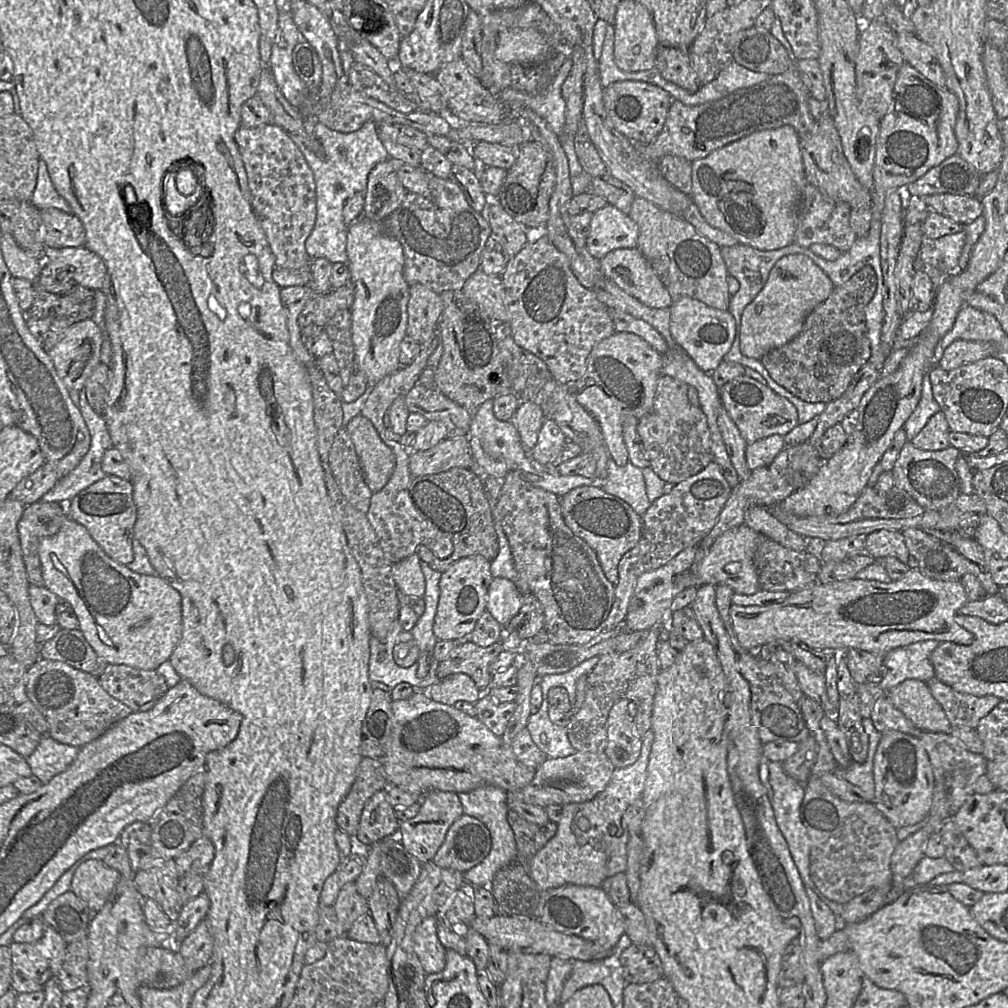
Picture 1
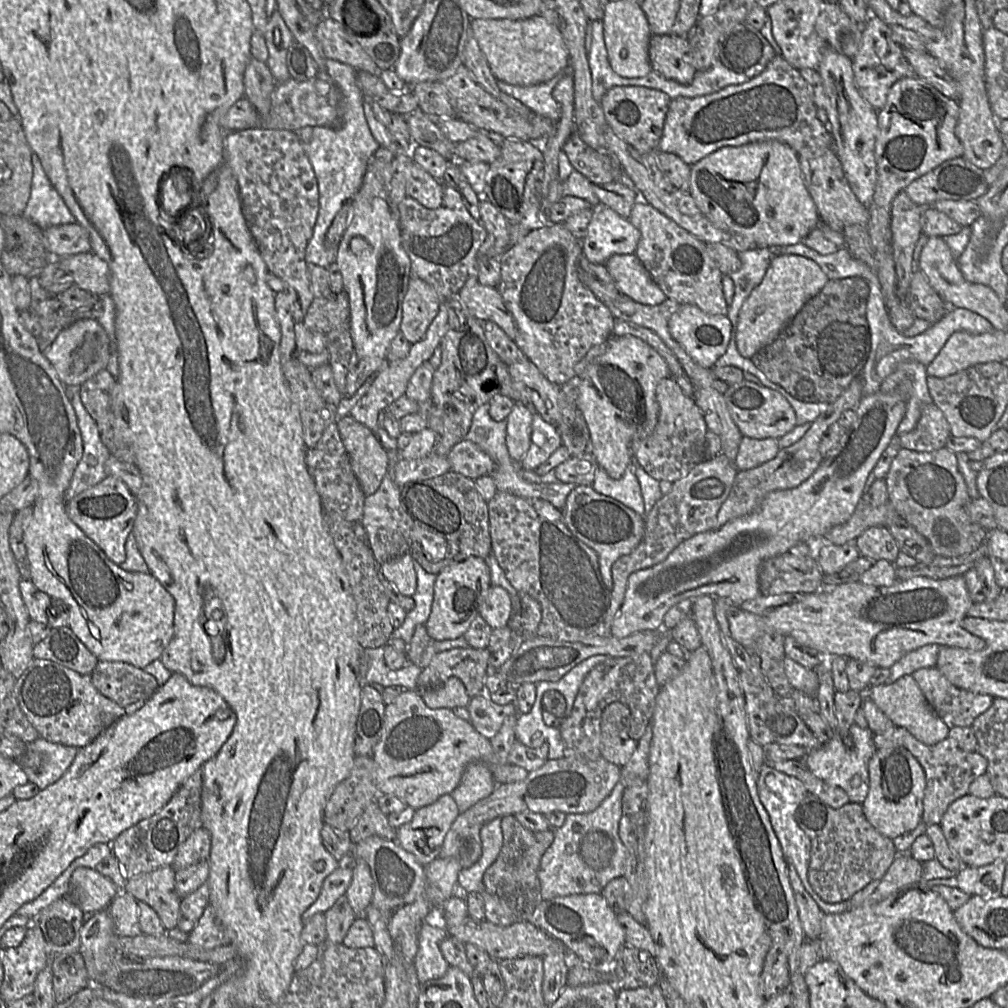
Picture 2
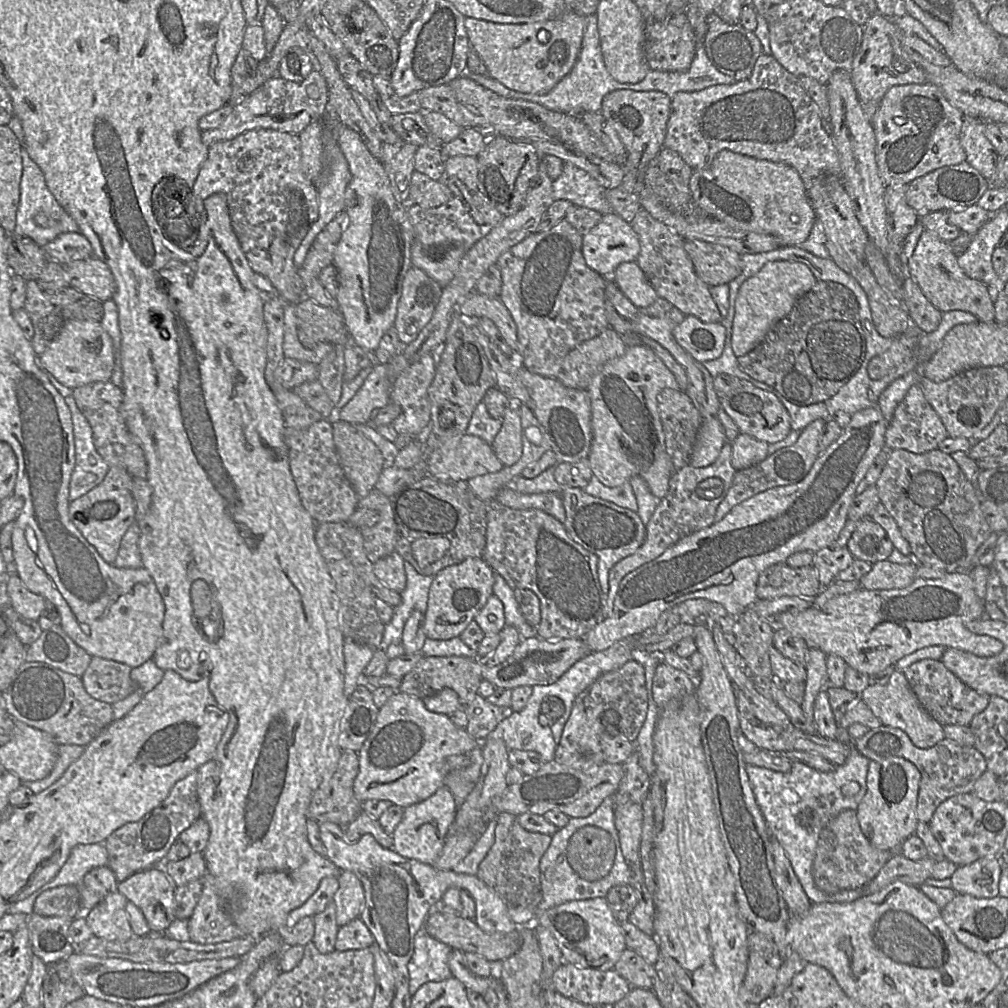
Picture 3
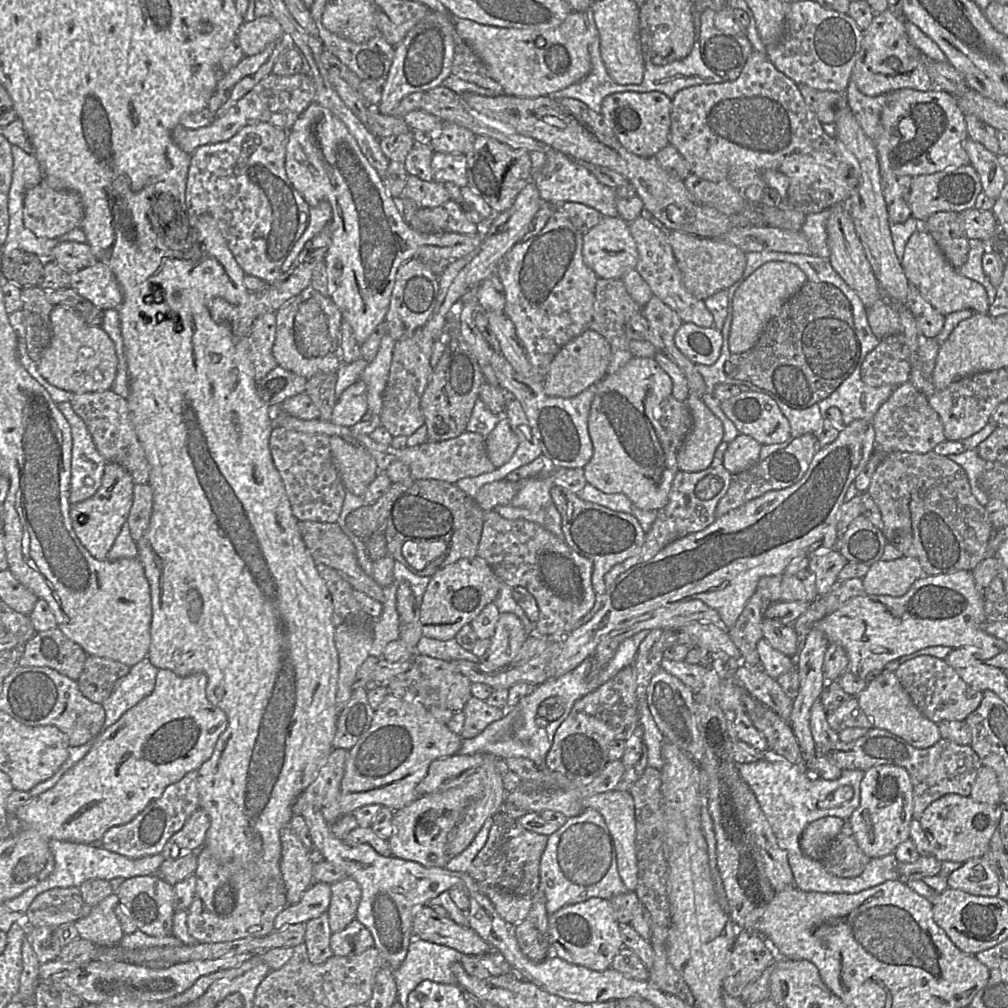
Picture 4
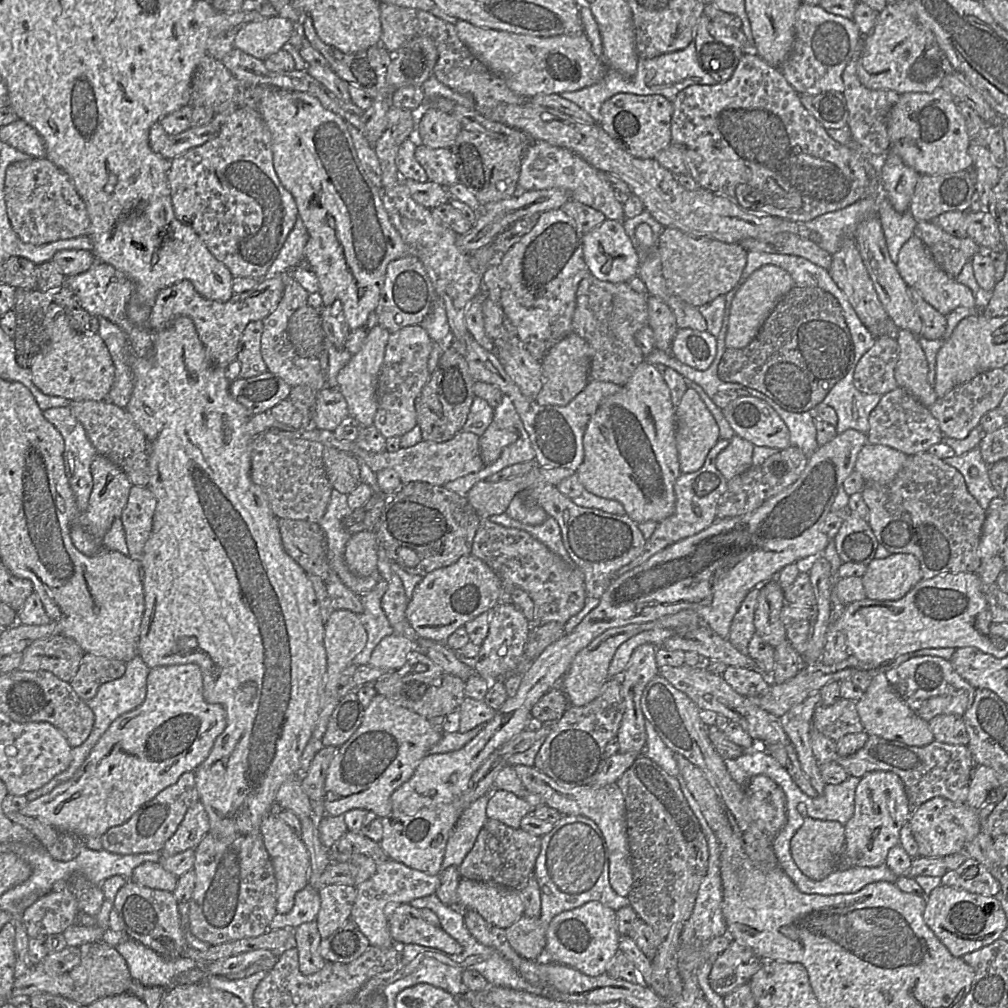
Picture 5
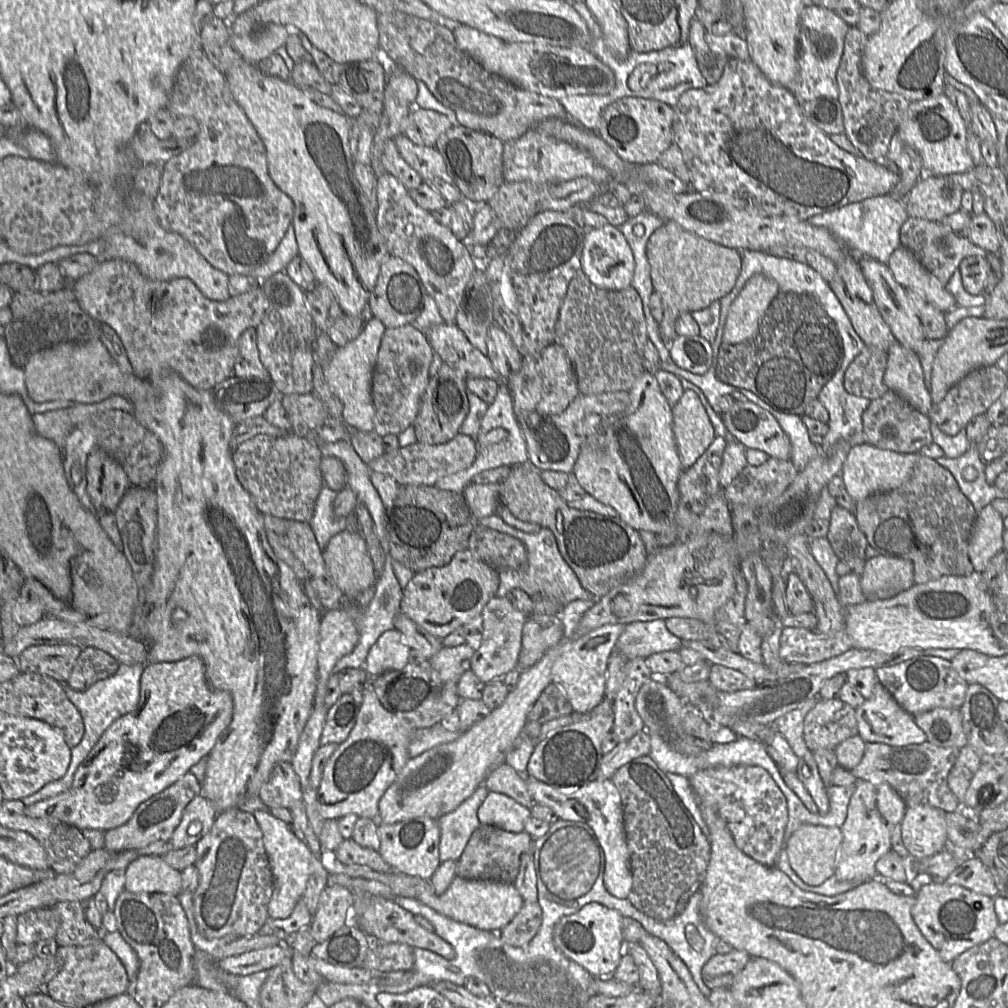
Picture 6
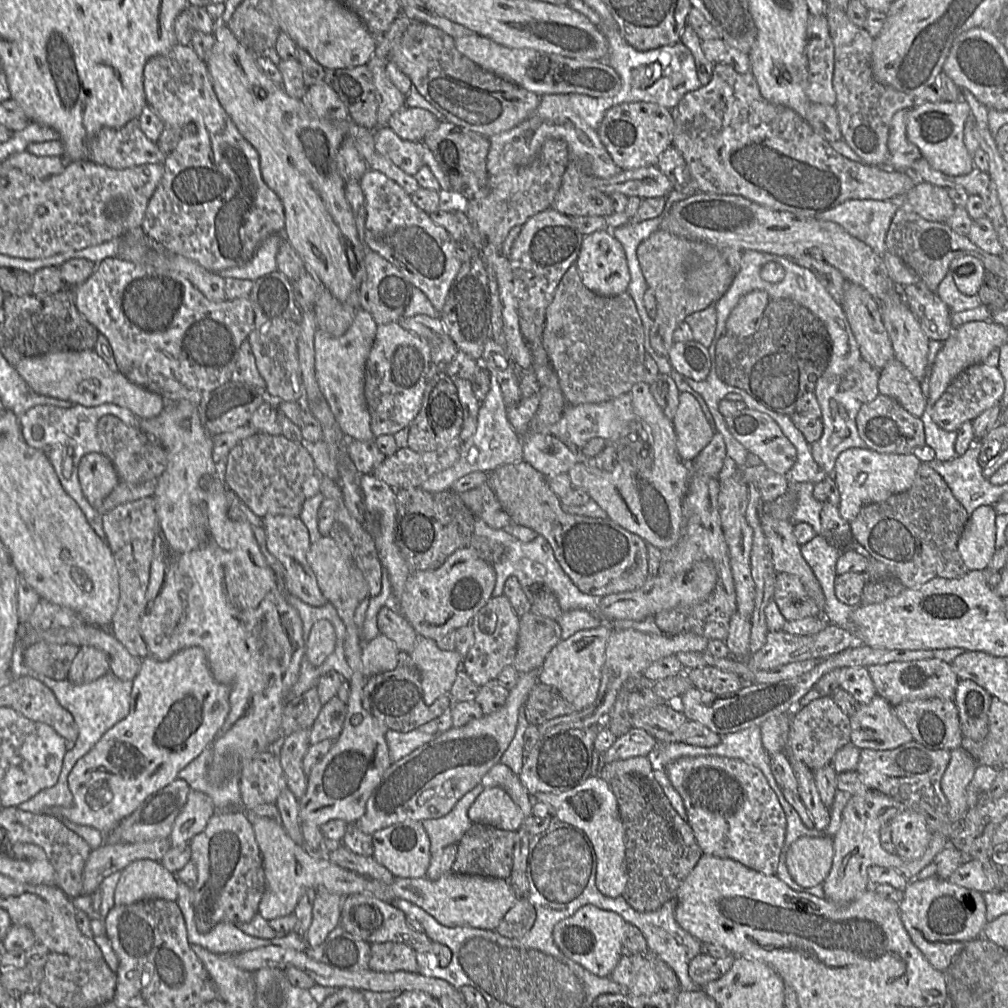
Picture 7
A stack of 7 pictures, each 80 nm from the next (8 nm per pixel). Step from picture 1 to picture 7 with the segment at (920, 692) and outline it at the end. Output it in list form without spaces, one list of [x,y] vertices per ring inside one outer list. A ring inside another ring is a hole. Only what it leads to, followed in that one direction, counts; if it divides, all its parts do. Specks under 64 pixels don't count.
[[[878,694],[870,703],[860,705],[850,720],[850,742],[861,750],[892,750],[913,741],[893,706]]]

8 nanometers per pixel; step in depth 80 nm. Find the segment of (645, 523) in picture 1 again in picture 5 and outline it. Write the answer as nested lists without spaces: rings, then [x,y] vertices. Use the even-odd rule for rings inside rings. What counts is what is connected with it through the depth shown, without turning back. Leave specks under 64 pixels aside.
[[[719,439],[706,456],[703,466],[692,473],[681,473],[674,484],[676,496],[674,512],[661,522],[657,523],[656,529],[649,539],[645,541],[642,553],[629,564],[620,568],[615,577],[641,565],[656,553],[668,546],[696,535],[705,528],[712,525],[717,519],[716,510],[722,494],[726,491],[728,481],[717,469],[716,461],[718,455],[728,446],[729,441]]]

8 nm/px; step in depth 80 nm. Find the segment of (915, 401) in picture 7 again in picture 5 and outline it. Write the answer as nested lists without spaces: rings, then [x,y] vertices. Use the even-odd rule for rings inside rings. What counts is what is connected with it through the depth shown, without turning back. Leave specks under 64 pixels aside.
[[[899,329],[895,337],[899,345],[894,372],[897,385],[929,408],[937,400],[937,396],[927,378],[928,365],[918,341],[919,336],[909,330]]]

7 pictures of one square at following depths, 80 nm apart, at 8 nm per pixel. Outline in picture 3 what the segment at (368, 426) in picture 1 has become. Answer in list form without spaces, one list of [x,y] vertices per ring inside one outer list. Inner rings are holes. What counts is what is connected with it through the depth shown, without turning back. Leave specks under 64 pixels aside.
[[[337,419],[333,439],[340,465],[359,498],[374,488],[385,461],[379,448],[351,423]]]

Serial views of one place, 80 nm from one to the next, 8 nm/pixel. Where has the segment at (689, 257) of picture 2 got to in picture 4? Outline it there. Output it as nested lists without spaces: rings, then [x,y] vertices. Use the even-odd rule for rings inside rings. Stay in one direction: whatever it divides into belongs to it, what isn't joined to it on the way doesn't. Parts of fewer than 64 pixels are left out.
[[[644,213],[630,224],[630,229],[639,253],[636,270],[648,283],[653,294],[673,309],[683,323],[693,323],[703,328],[712,327],[713,316],[705,306],[705,301],[694,297],[683,285],[681,272],[668,239],[668,231]]]

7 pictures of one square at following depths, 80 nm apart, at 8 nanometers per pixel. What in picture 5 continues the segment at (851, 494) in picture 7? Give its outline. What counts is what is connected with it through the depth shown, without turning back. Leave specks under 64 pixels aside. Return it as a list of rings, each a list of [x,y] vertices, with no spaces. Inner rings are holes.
[[[865,444],[860,450],[854,471],[858,472],[865,482],[889,484],[904,466],[908,455],[879,444]]]

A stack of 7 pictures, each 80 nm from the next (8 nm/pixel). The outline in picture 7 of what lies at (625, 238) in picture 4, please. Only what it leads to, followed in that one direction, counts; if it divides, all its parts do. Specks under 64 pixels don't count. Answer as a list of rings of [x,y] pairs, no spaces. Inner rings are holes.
[[[610,229],[599,230],[583,237],[575,265],[585,287],[596,294],[617,296],[628,288],[631,276],[626,254],[622,244],[613,236]]]

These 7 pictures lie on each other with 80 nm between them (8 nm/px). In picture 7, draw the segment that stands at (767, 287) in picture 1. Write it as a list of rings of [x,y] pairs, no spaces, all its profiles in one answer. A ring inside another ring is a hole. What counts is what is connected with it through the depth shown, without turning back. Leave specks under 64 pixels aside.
[[[762,290],[744,295],[731,311],[726,321],[726,331],[738,337],[754,334],[769,302],[769,295]]]

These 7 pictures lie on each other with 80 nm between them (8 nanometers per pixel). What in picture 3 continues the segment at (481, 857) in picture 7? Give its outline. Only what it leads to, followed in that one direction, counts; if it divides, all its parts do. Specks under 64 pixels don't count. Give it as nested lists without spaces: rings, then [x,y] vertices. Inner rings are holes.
[[[503,812],[496,817],[495,841],[479,864],[476,876],[494,890],[507,907],[538,910],[542,901],[540,860],[548,849],[552,836],[529,832],[517,821],[517,816]]]

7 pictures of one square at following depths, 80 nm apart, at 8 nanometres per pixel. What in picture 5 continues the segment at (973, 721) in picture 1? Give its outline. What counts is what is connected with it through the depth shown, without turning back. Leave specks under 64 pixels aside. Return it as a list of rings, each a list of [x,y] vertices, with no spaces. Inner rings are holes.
[[[915,657],[885,672],[885,675],[908,707],[927,722],[938,715],[962,717],[974,701],[976,689],[958,675],[949,660],[941,657]]]

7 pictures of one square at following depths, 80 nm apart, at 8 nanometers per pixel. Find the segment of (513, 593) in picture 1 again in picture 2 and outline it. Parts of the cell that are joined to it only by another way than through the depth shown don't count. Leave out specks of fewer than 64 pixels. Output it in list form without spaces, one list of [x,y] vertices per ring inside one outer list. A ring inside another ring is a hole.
[[[492,586],[479,608],[481,616],[493,629],[508,626],[512,614],[512,601],[508,592],[500,586]]]

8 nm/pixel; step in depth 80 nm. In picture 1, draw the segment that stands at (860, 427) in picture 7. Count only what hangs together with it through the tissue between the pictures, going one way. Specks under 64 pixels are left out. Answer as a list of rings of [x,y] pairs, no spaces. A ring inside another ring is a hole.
[[[939,411],[930,417],[926,425],[910,442],[922,450],[943,450],[950,446],[949,432],[946,416]]]

